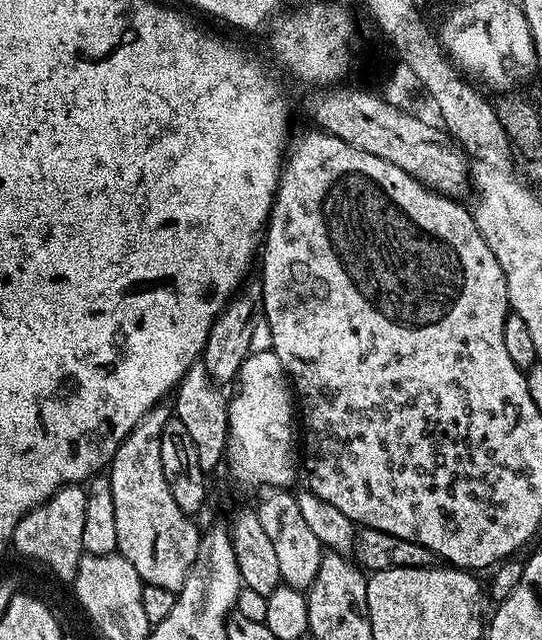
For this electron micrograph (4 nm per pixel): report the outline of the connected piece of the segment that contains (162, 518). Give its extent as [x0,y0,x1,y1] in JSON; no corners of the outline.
[106,404,202,591]

